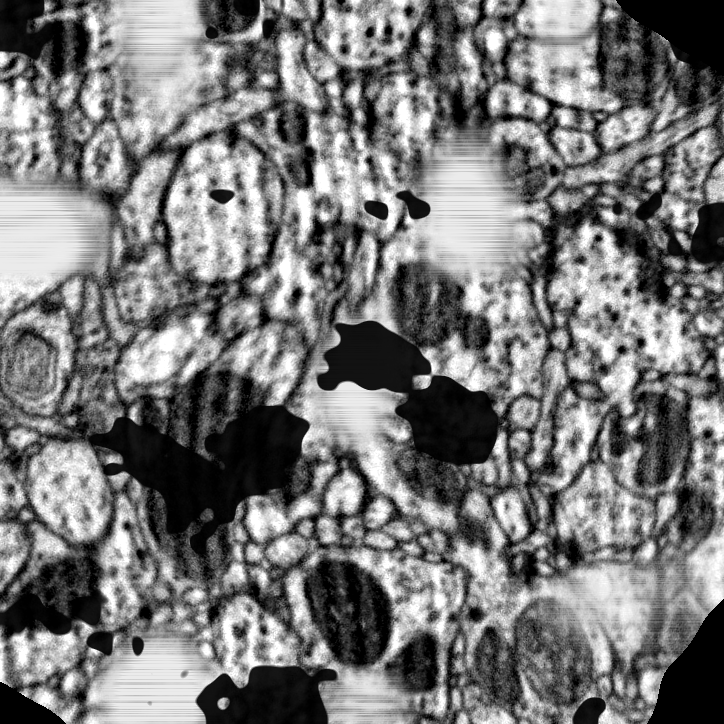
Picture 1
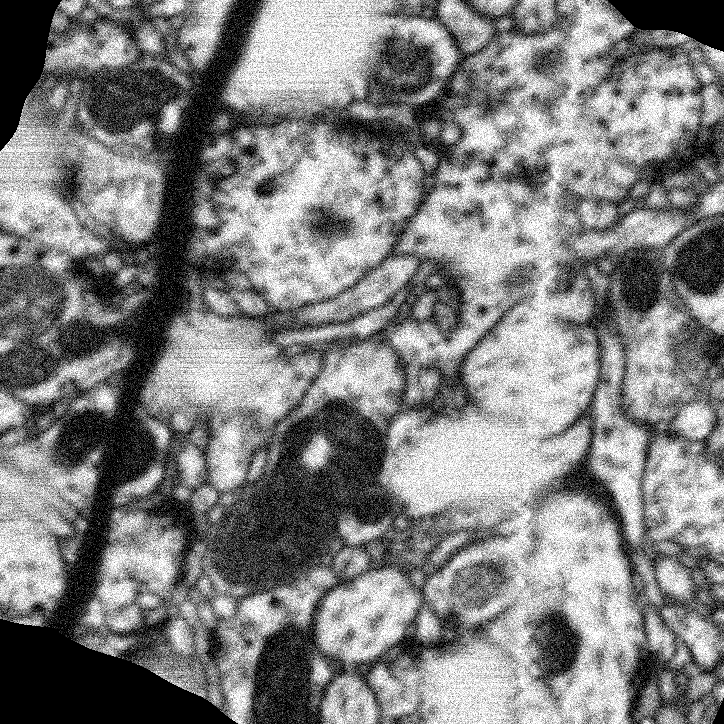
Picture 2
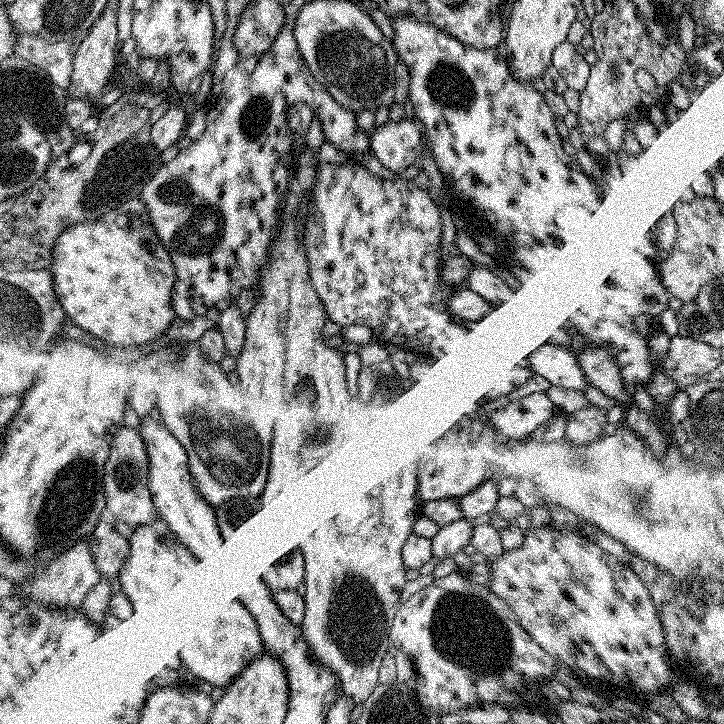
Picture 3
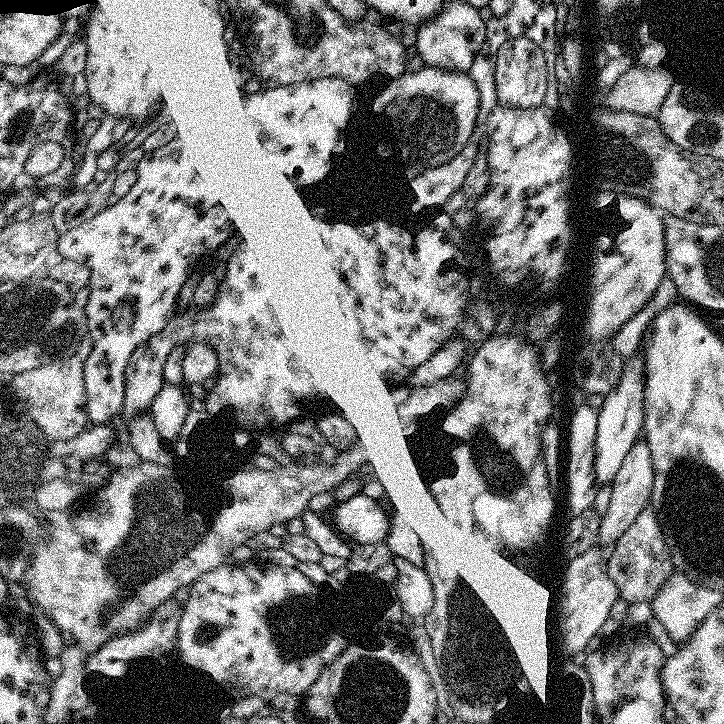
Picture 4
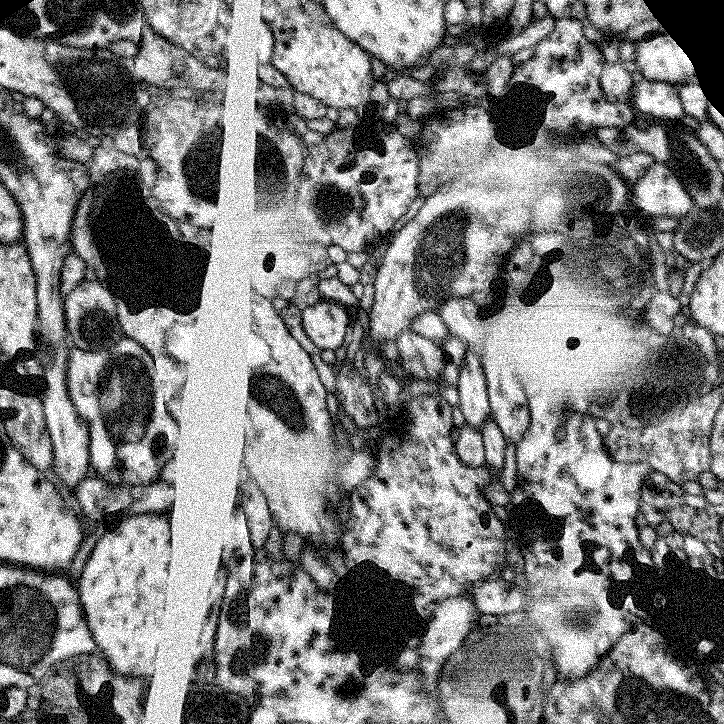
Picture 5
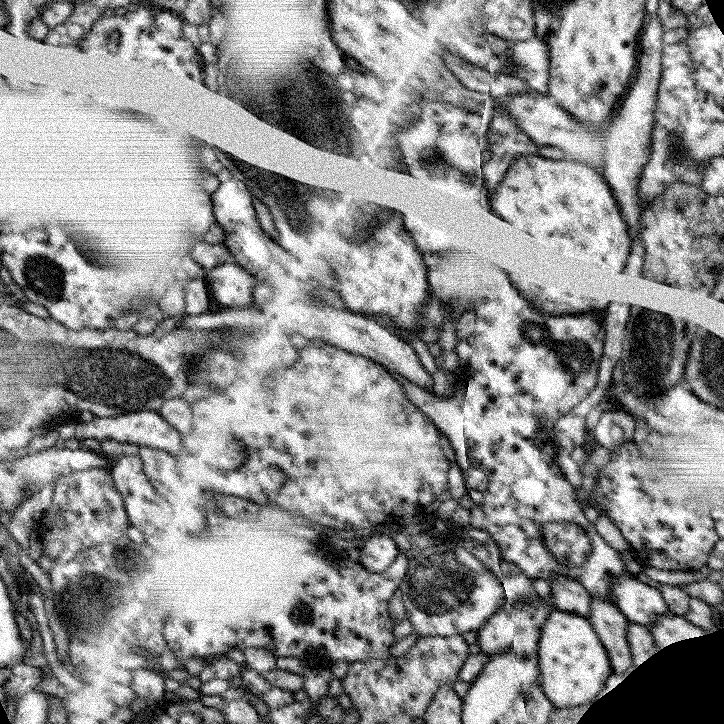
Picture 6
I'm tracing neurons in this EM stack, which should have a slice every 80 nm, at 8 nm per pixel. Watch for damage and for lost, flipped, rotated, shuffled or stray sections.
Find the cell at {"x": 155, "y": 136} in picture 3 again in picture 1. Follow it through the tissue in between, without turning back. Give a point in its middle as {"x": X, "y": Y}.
{"x": 323, "y": 70}

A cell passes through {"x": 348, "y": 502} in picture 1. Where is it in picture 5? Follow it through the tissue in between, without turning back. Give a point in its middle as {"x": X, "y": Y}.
{"x": 325, "y": 324}

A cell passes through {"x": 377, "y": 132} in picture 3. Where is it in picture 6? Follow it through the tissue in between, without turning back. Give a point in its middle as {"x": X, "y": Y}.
{"x": 376, "y": 554}

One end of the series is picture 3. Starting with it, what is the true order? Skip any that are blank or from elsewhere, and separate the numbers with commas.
3, 5, 4, 6, 2, 1

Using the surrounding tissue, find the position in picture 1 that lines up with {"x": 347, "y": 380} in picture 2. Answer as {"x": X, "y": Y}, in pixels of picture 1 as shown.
{"x": 282, "y": 367}

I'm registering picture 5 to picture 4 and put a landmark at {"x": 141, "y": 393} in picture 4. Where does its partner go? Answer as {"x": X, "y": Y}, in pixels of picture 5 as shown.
{"x": 503, "y": 378}

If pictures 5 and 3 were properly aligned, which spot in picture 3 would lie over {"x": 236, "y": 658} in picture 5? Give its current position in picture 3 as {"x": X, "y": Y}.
{"x": 169, "y": 203}

